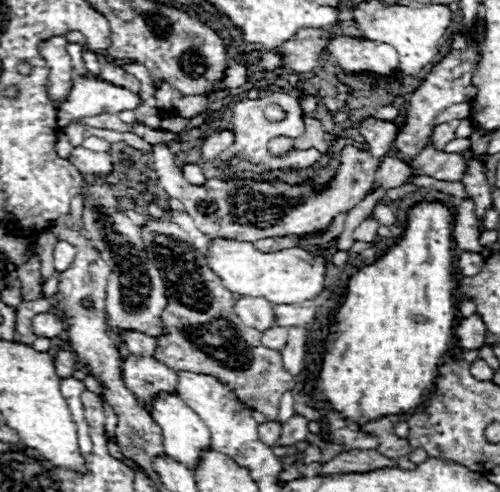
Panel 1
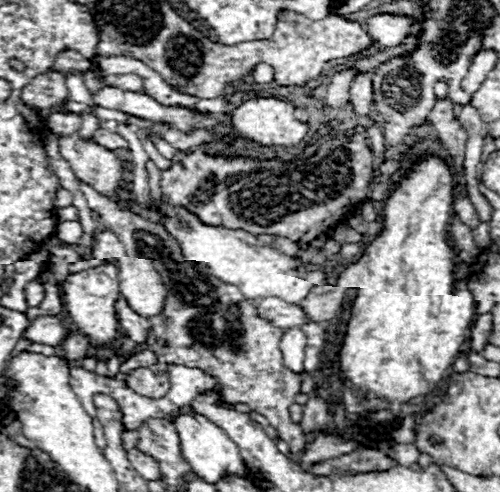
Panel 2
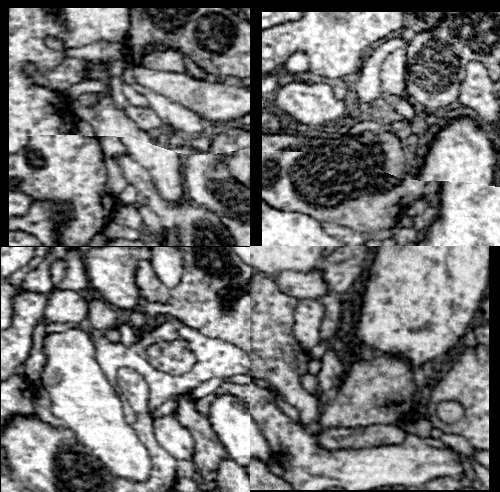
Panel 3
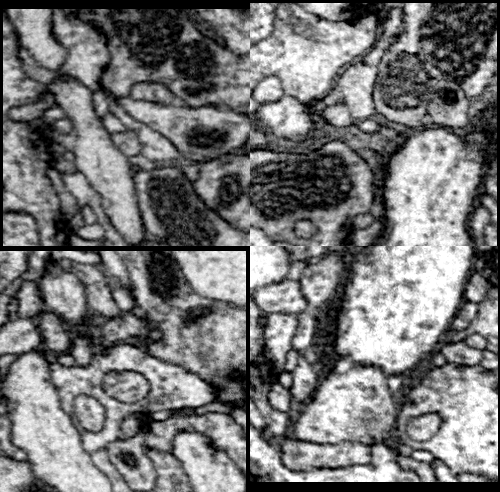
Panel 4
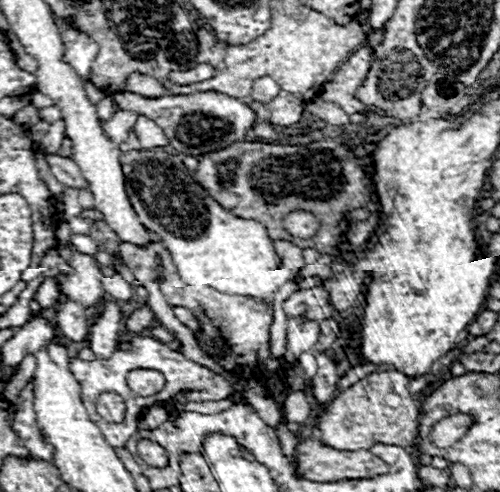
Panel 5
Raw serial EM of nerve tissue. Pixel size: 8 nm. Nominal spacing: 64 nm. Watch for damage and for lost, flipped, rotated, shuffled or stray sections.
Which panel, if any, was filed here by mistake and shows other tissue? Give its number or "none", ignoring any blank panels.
none

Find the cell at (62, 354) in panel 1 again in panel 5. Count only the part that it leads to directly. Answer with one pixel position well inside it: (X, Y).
(71, 318)

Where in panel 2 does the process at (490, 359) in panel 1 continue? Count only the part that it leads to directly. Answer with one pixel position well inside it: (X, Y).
(492, 353)

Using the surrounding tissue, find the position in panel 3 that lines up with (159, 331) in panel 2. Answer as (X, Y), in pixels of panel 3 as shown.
(185, 306)

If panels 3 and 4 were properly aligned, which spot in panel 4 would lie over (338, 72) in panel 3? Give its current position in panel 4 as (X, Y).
(311, 92)

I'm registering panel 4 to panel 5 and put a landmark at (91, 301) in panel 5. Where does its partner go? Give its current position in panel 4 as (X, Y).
(70, 306)

